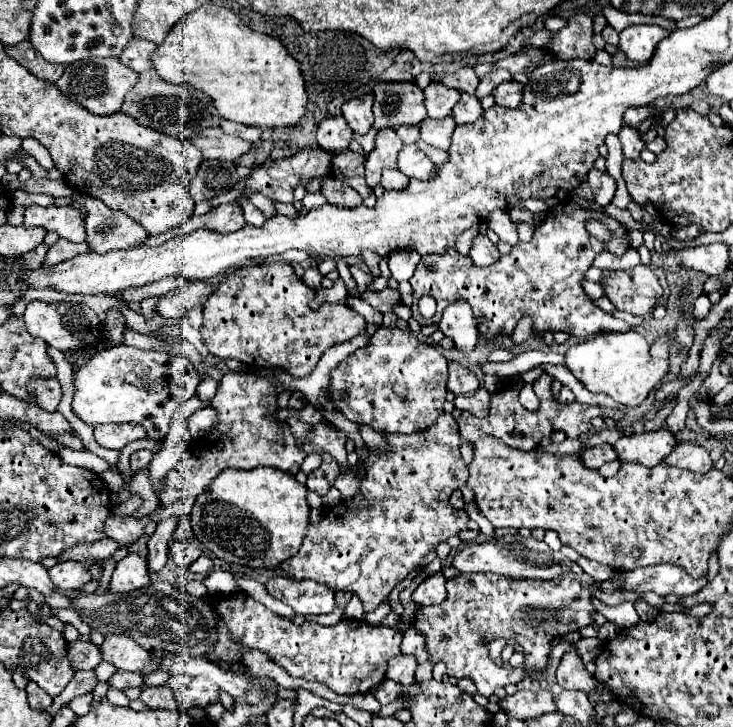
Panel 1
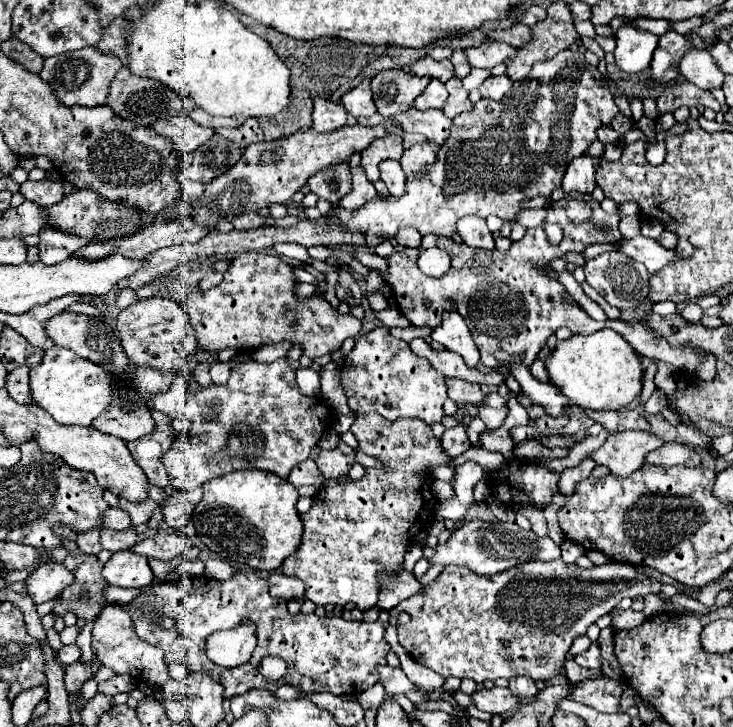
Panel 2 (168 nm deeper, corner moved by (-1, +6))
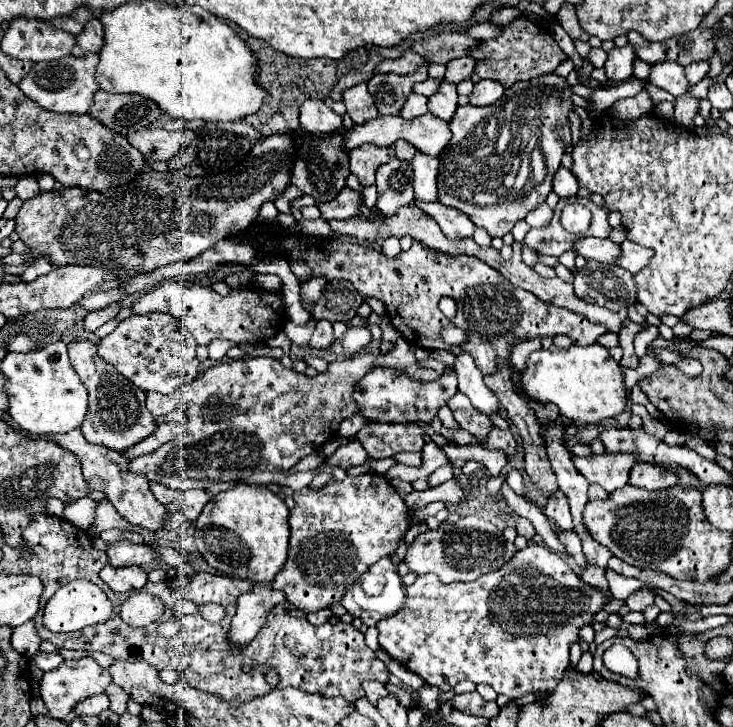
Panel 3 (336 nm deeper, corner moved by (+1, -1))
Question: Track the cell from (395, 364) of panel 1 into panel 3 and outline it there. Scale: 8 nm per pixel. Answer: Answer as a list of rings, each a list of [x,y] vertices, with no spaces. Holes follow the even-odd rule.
[[[373,367],[355,387],[353,399],[357,401],[361,415],[379,421],[379,423],[413,423],[413,421],[425,421],[429,423],[439,407],[443,407],[453,395],[457,393],[457,375],[451,369],[451,383],[449,389],[441,385],[441,381],[431,383],[417,383],[411,377],[403,375],[401,371],[389,371],[383,367]]]

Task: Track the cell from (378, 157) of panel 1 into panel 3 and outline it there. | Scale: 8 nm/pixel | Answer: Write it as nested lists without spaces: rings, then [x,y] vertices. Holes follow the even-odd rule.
[[[355,147],[349,151],[349,171],[359,177],[361,185],[373,185],[375,183],[375,169],[383,163],[389,163],[395,157],[393,147]]]

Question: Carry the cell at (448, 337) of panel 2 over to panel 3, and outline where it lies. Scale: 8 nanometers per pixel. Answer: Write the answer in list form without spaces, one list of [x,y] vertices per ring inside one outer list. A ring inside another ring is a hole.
[[[461,353],[455,359],[453,369],[457,371],[457,377],[459,377],[459,391],[471,399],[473,407],[479,413],[493,415],[493,413],[499,411],[499,399],[483,383],[483,373],[475,367],[473,357],[469,353]]]

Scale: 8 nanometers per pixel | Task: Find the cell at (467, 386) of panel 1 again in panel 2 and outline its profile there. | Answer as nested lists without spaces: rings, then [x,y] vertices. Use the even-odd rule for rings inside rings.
[[[445,378],[445,384],[449,388],[449,398],[455,400],[457,404],[473,404],[473,402],[479,402],[485,398],[479,384],[475,384],[475,382]]]

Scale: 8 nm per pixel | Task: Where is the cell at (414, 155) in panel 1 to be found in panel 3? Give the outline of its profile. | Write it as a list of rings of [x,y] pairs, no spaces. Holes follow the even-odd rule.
[[[417,151],[411,163],[413,163],[415,199],[421,199],[421,201],[437,201],[439,159],[437,157],[429,157],[429,155]]]

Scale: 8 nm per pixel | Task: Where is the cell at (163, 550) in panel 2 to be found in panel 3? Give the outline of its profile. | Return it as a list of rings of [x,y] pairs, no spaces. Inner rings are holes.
[[[117,541],[107,545],[107,557],[113,567],[127,565],[147,565],[157,559],[155,551],[149,545],[137,545],[133,541]]]

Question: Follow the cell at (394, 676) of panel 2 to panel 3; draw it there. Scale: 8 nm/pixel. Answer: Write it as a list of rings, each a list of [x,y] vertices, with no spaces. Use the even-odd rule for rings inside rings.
[[[365,681],[365,683],[361,683],[361,689],[365,691],[365,697],[369,699],[369,703],[373,703],[373,705],[377,703],[377,699],[387,695],[385,685],[379,683],[379,681]]]

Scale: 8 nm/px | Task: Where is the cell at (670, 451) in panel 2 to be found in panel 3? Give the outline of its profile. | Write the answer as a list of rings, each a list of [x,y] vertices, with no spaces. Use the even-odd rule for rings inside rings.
[[[635,463],[629,475],[629,485],[643,487],[647,491],[659,491],[677,485],[677,475],[665,467],[657,467],[653,463]]]

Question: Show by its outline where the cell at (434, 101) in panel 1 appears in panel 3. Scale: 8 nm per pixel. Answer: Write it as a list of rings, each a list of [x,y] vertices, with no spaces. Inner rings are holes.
[[[411,93],[409,95],[409,99],[407,99],[407,103],[405,103],[405,107],[401,109],[401,117],[403,119],[415,119],[415,117],[419,117],[419,115],[425,115],[429,109],[427,109],[427,97],[423,97],[423,95],[415,95],[415,93]]]

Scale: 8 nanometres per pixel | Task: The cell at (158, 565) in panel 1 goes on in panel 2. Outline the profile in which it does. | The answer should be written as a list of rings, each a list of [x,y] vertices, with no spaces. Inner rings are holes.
[[[175,490],[173,496],[165,502],[165,508],[163,508],[165,516],[163,518],[165,518],[167,526],[171,526],[171,528],[183,528],[187,524],[189,516],[191,516],[191,512],[193,512],[193,506],[187,502],[185,492]]]

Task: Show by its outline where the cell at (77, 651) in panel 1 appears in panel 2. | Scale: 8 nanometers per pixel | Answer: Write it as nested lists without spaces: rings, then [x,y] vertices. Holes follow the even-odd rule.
[[[71,644],[71,646],[63,646],[61,652],[59,652],[59,658],[65,662],[65,664],[75,664],[75,660],[81,658],[81,650],[77,644]]]

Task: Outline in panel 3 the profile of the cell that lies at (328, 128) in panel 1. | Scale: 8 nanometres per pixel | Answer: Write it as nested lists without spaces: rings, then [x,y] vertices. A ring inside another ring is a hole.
[[[309,99],[301,105],[299,123],[311,133],[331,133],[343,127],[341,117],[321,99]]]

